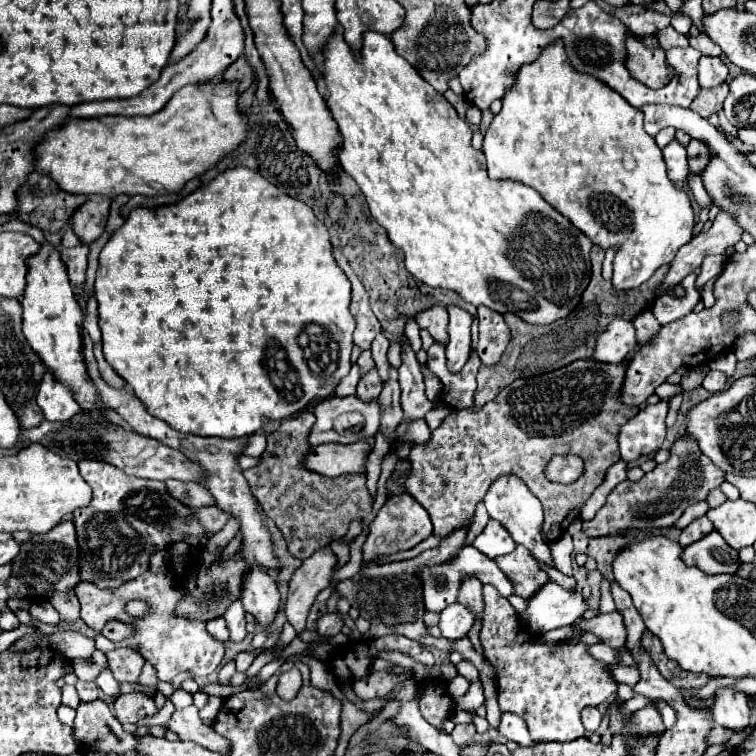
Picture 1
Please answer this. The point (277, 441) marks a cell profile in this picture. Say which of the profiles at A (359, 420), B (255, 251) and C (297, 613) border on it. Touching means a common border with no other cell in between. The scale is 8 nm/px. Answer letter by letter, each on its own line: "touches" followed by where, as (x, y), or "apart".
A: touches (311, 429)
B: touches (295, 415)
C: touches (315, 551)

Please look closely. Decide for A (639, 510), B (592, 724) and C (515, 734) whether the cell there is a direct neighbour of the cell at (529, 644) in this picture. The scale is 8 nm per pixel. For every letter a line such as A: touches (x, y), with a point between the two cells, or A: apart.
A: apart
B: touches (580, 715)
C: touches (524, 724)

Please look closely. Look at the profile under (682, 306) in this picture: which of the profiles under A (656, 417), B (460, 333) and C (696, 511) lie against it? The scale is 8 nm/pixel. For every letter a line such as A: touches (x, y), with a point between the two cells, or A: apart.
A: apart
B: apart
C: apart

